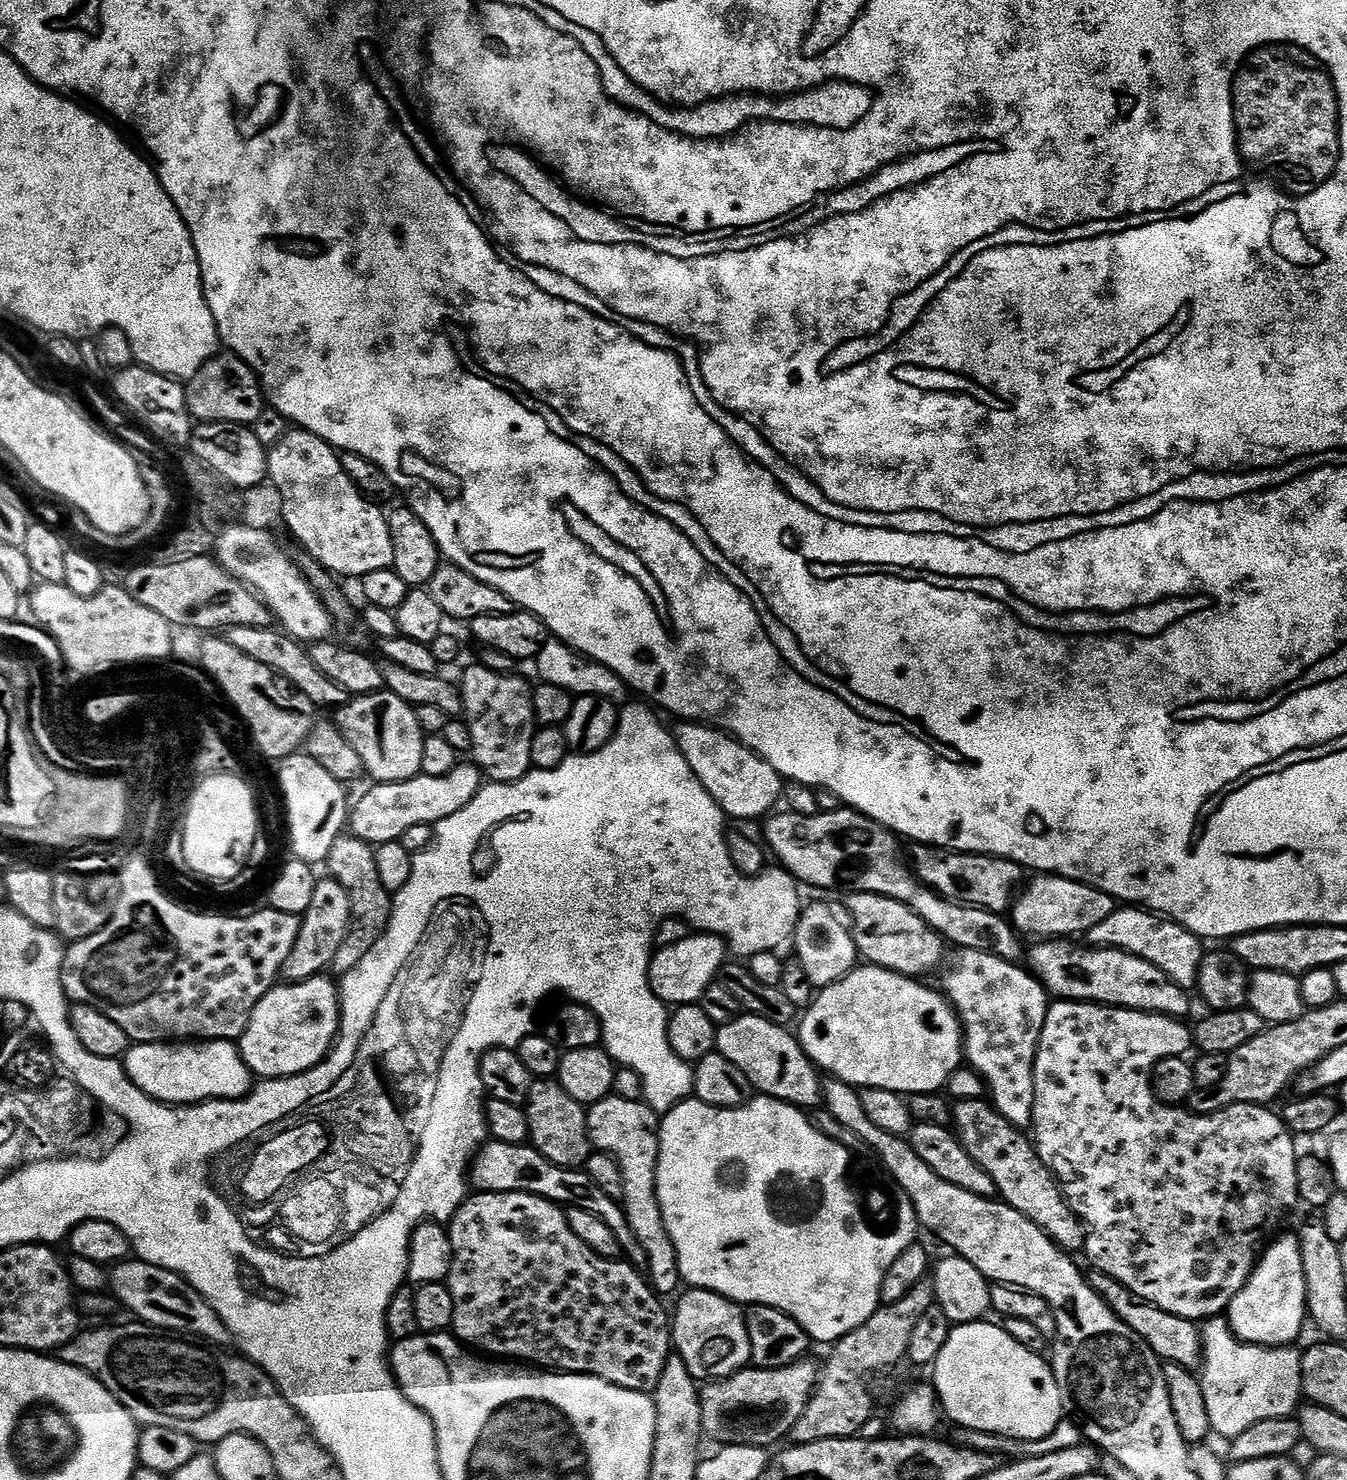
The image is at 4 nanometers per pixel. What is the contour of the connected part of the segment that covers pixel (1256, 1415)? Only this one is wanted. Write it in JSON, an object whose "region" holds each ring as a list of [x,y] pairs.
{"region":[[[1223,1315],[1203,1321],[1202,1367],[1198,1375],[1210,1426],[1217,1437],[1225,1436],[1225,1441],[1231,1442],[1238,1434],[1246,1434],[1250,1426],[1270,1418],[1291,1417],[1301,1407],[1302,1362],[1301,1353],[1296,1350],[1292,1346],[1266,1348],[1263,1344],[1246,1344],[1228,1327]]]}

